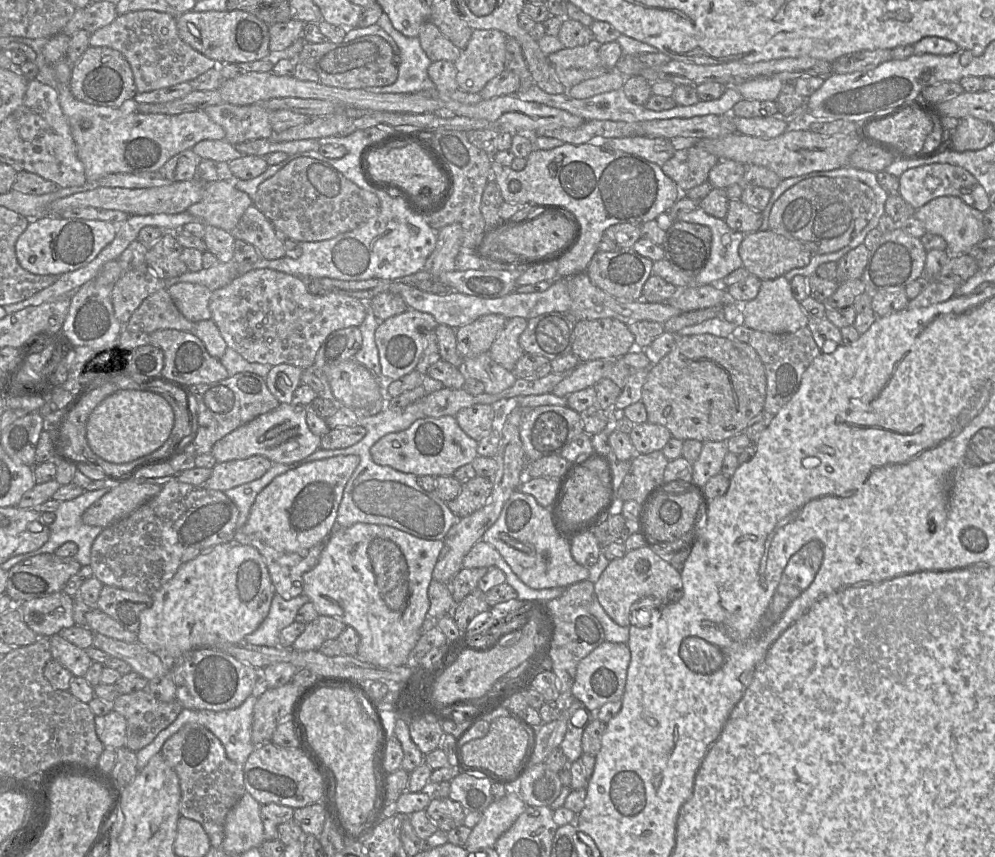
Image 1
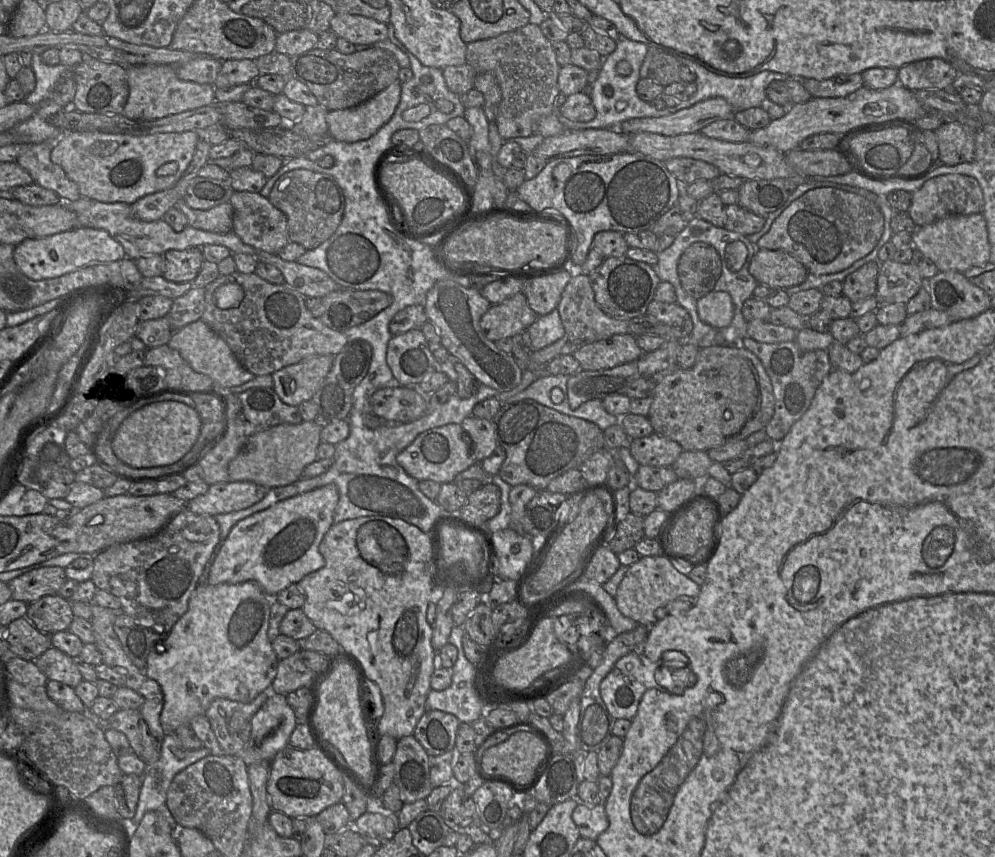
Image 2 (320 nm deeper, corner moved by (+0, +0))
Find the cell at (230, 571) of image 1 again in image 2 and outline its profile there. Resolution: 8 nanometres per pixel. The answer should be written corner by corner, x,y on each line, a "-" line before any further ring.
255,581
198,584
190,596
187,611
175,623
168,636
157,642
163,643
166,651
159,654
156,647
152,647
147,657
145,674
155,680
163,692
164,706
160,722
165,734
173,733
179,726
189,725
195,716
205,715
216,698
249,703
271,686
279,661
267,635
272,600

